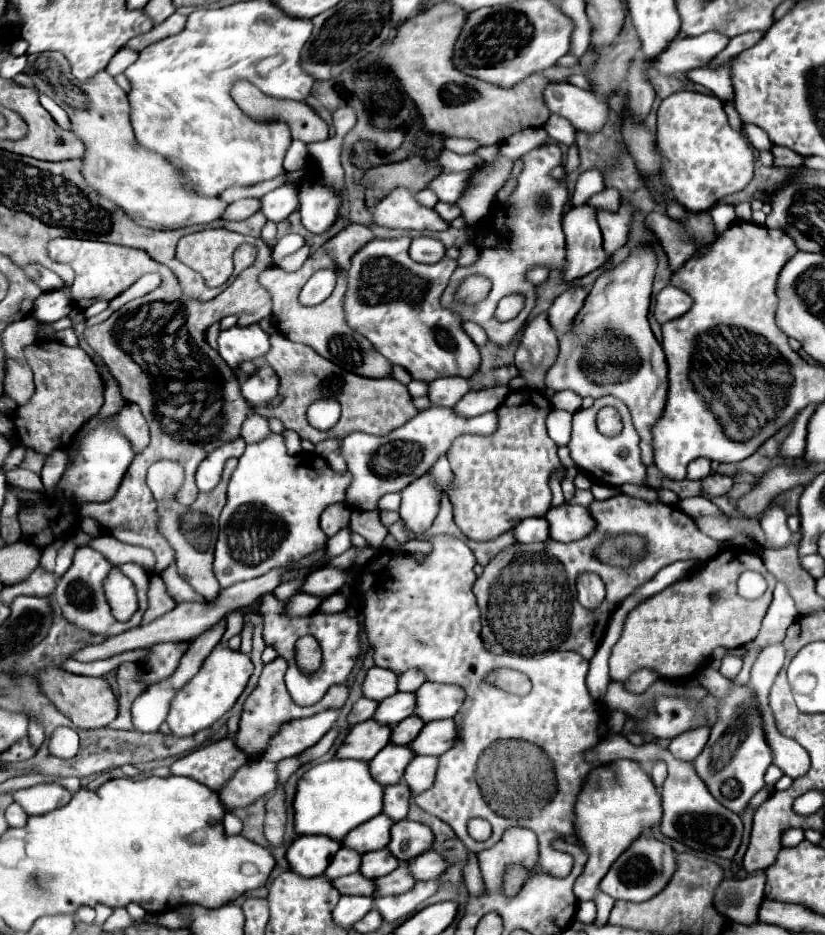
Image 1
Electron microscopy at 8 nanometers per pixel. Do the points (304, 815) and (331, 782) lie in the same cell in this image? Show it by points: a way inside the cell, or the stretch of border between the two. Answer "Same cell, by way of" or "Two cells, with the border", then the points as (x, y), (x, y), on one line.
Same cell, by way of (319, 802)

